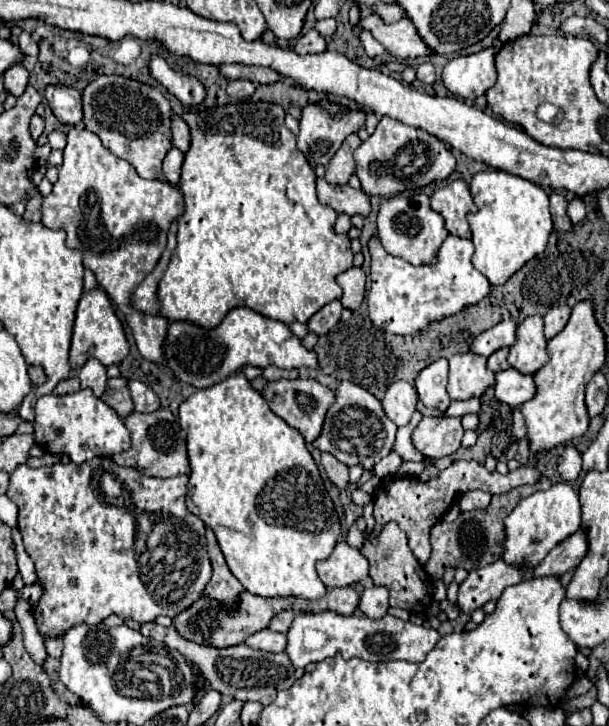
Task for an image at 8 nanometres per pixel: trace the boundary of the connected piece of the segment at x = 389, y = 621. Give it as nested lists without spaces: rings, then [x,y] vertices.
[[[321,611],[321,613],[307,613],[295,617],[289,633],[289,645],[287,655],[293,663],[293,667],[307,667],[309,663],[323,661],[327,657],[333,657],[335,653],[341,653],[345,659],[361,657],[365,661],[423,661],[427,653],[437,645],[439,633],[435,629],[427,629],[423,625],[415,625],[409,621],[403,621],[393,615],[385,615],[381,619],[369,619],[365,615],[339,615],[333,611]]]

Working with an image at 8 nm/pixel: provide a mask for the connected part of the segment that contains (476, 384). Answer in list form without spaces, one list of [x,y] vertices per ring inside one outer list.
[[[459,353],[449,359],[447,391],[453,401],[481,397],[495,383],[495,373],[487,369],[487,359],[475,353]]]

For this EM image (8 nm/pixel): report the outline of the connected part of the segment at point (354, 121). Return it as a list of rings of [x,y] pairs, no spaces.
[[[331,99],[307,103],[301,109],[301,129],[299,129],[299,135],[297,135],[297,147],[309,159],[311,167],[327,165],[329,159],[335,155],[335,151],[345,141],[345,137],[365,127],[365,117],[367,117],[367,113],[363,109],[349,109],[349,107],[343,107],[343,105],[339,105],[337,101],[331,101]]]

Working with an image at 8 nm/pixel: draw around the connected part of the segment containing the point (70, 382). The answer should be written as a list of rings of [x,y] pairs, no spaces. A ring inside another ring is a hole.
[[[75,375],[69,377],[69,379],[65,379],[65,381],[61,381],[61,383],[53,389],[55,395],[67,395],[67,393],[75,393],[75,391],[79,391],[79,379],[77,379]]]

